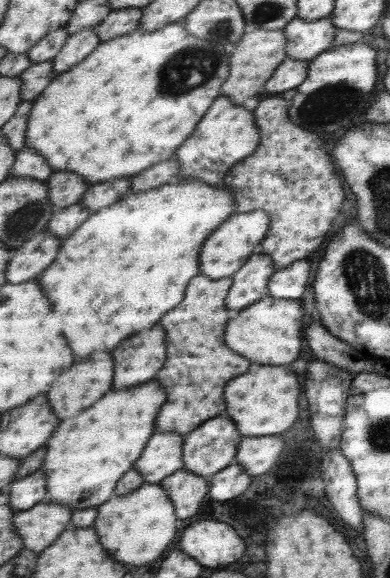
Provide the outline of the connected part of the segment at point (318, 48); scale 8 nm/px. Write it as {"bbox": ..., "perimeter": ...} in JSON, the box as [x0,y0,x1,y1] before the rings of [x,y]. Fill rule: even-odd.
{"bbox":[284,16,336,61],"perimeter":[[[297,16],[284,28],[285,54],[295,60],[312,61],[330,48],[336,30],[333,20],[327,17],[307,22]]]}

